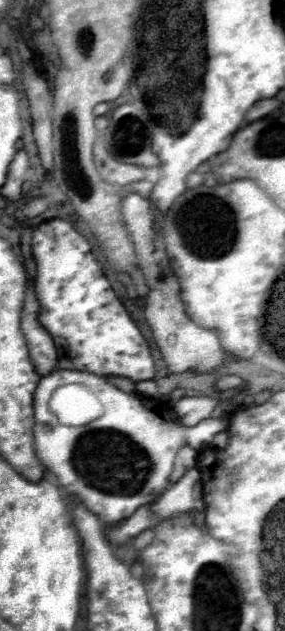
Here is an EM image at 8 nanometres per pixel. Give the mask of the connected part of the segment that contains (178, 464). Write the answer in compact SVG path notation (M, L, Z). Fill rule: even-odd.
M183 445L179 455L177 455L177 461L175 461L175 467L173 467L173 473L171 473L171 483L175 483L187 469L195 467L197 465L197 459L199 459L199 451L189 447L189 445Z

